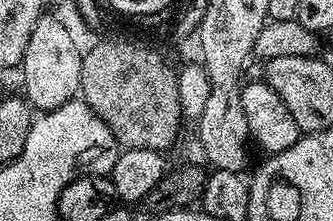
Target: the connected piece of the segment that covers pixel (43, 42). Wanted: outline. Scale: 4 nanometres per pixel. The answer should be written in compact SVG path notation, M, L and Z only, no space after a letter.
M41 16L38 24L34 24L34 32L30 32L30 44L26 44L26 56L22 63L22 94L28 99L29 106L47 112L73 101L80 94L82 62L81 52L74 46L65 25L54 16Z

